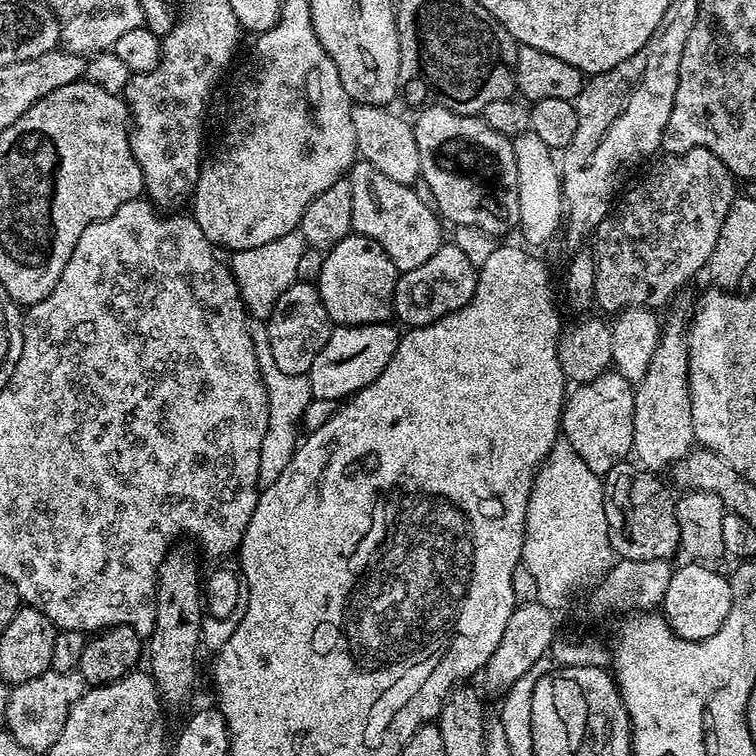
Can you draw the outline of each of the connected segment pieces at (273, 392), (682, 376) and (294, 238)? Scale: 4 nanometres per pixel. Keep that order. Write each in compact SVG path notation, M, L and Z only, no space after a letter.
M249 327L248 333L254 342L258 370L268 395L266 436L262 438L262 454L258 458L258 478L261 485L267 486L270 482L278 479L278 474L282 474L282 470L286 470L286 462L290 462L290 458L296 452L298 447L296 427L299 426L300 419L303 418L304 411L308 408L308 403L313 403L314 397L307 376L286 374L274 362L274 354L270 350L270 338L263 327Z
M672 320L663 325L646 374L637 383L634 408L633 453L649 471L660 472L688 455L695 443L693 412L689 394L688 342L686 328Z
M294 231L290 234L282 234L282 238L274 238L274 242L266 242L266 246L254 246L254 250L242 250L231 257L232 277L236 279L240 296L244 299L245 309L253 321L266 322L274 310L274 302L278 302L278 298L291 284L297 283L298 262L301 261L305 247L299 231Z

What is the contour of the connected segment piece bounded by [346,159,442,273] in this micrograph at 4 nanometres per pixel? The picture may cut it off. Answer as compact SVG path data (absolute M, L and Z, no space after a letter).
M361 159L352 165L346 178L354 198L353 229L359 235L378 242L390 262L394 262L397 273L414 270L414 266L422 266L422 262L434 258L442 243L442 220L435 207L415 192L415 187L386 178L382 170L374 170L374 166Z

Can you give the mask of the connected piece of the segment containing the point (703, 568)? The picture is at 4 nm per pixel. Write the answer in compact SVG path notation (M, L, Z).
M684 562L681 568L677 567L670 578L670 586L666 586L664 603L662 605L662 615L668 621L668 625L678 633L682 638L687 640L705 640L714 634L726 622L730 614L732 597L734 595L734 584L731 579L727 580L720 572L715 572L715 567L709 566L704 562Z

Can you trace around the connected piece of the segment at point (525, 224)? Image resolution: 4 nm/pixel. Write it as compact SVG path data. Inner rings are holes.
M524 131L520 135L511 137L511 141L514 162L518 162L518 202L520 203L518 231L524 235L525 245L544 244L551 238L556 227L558 230L562 224L562 189L558 160L553 149L548 148L546 142L538 138L538 134Z

